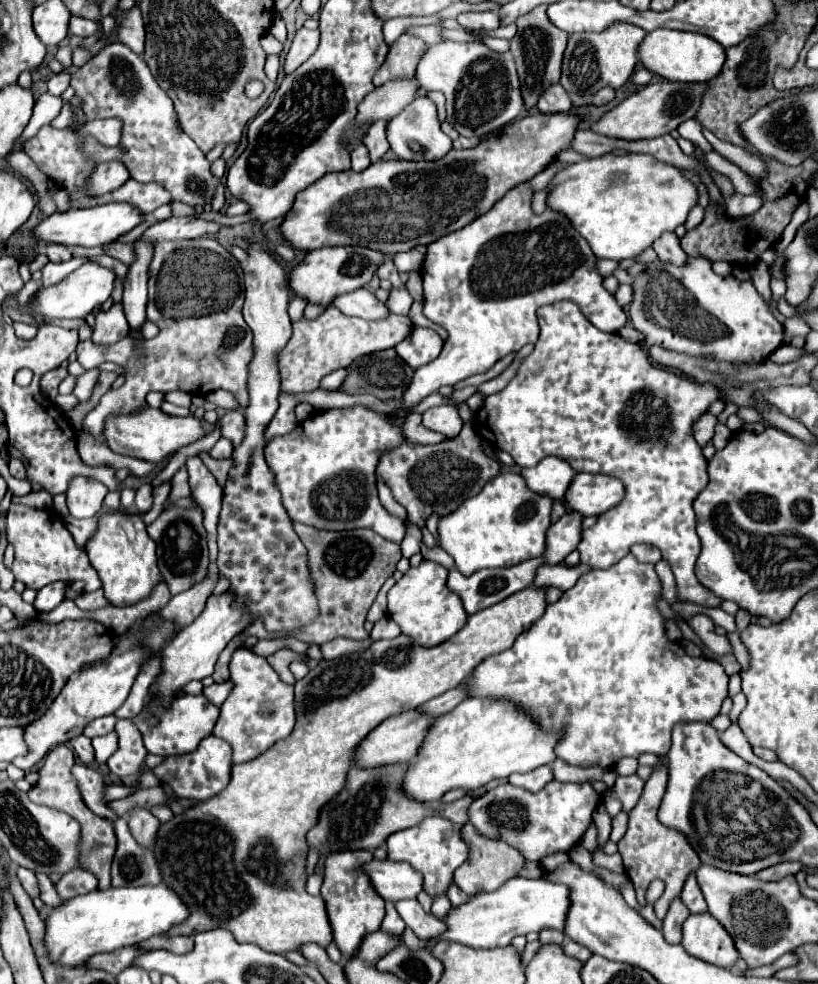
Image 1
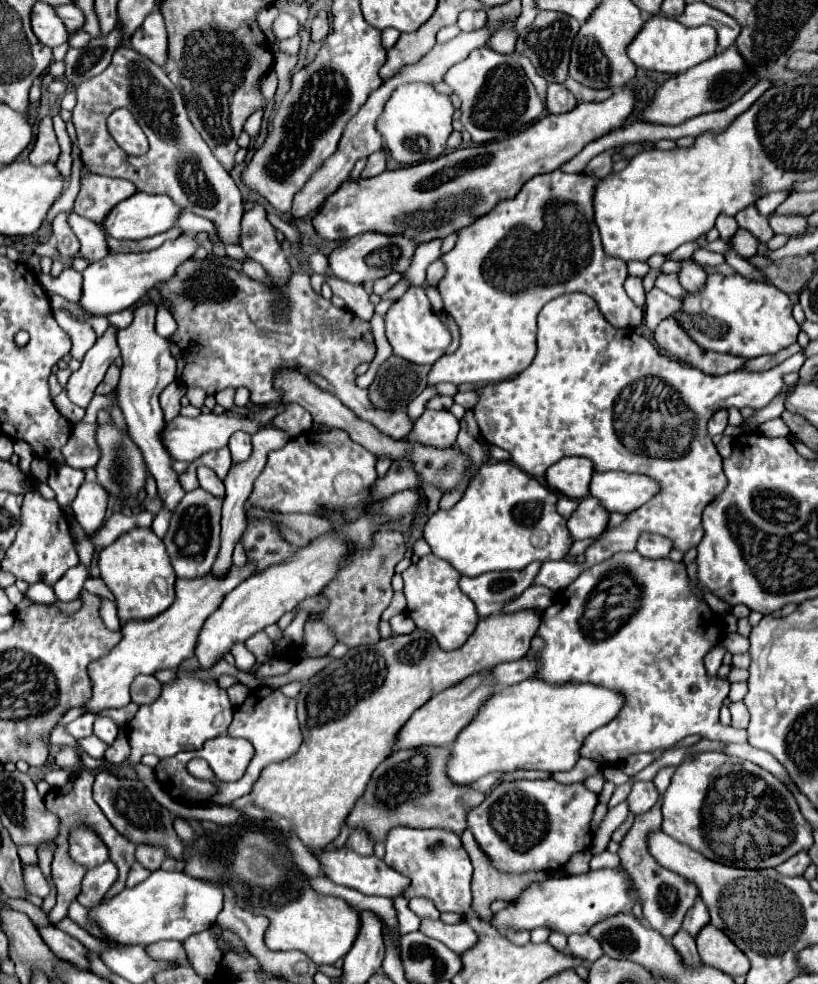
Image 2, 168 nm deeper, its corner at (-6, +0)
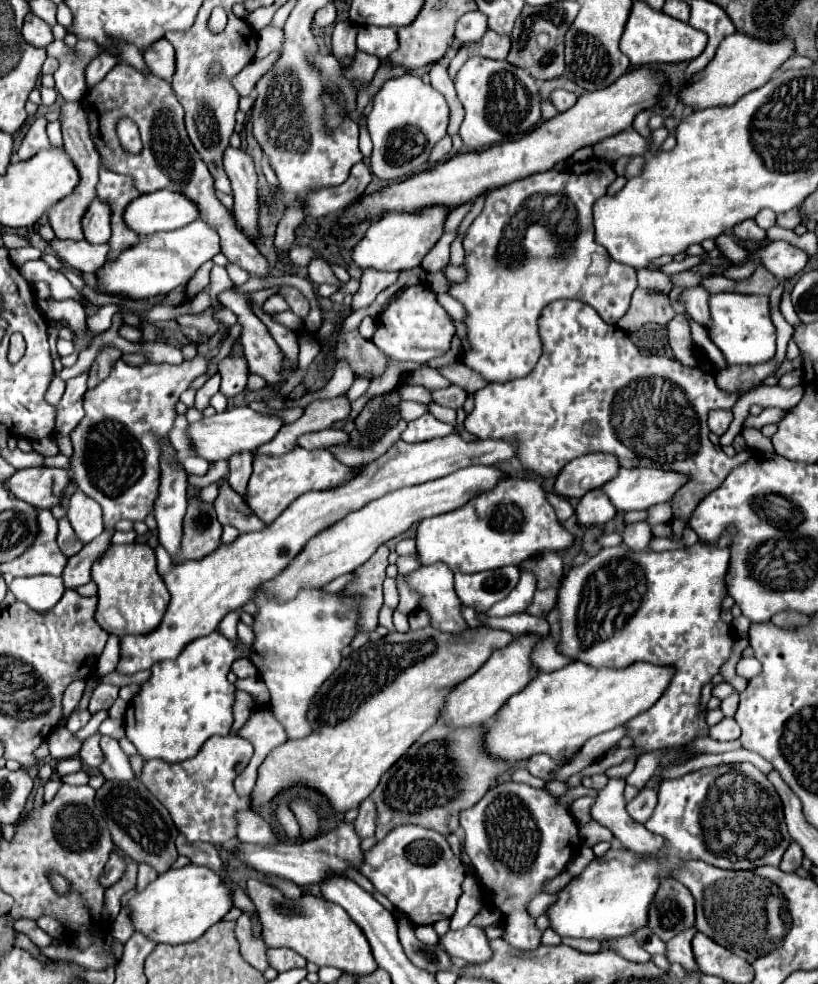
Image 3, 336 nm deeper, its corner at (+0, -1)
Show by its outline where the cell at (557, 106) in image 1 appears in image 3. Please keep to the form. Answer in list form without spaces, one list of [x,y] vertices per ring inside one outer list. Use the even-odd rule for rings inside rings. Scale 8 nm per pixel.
[[[552,90],[552,94],[550,94],[550,102],[554,104],[554,108],[558,112],[566,112],[568,108],[572,108],[576,104],[576,100],[578,100],[576,94],[566,92],[566,90]]]

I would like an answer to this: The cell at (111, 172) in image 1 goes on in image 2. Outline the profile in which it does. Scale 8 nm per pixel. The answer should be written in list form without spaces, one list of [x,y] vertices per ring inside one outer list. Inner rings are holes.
[[[82,173],[80,193],[74,201],[74,211],[80,217],[86,217],[100,227],[106,215],[120,201],[128,199],[134,193],[136,193],[136,187],[130,181],[116,181],[110,177]]]

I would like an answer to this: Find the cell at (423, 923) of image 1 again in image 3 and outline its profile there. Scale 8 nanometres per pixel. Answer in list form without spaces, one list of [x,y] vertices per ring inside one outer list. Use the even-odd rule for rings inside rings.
[[[466,926],[462,930],[448,930],[440,938],[440,946],[456,958],[462,958],[470,964],[486,962],[492,956],[488,938],[482,928],[478,926]]]

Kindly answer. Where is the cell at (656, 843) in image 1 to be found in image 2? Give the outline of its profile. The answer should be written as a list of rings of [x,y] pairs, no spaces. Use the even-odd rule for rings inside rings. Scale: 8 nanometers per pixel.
[[[658,801],[658,805],[654,805],[648,813],[642,813],[640,817],[634,819],[632,829],[620,841],[618,857],[620,857],[622,867],[636,881],[636,887],[638,887],[638,893],[640,893],[640,901],[642,901],[642,909],[644,909],[646,921],[650,923],[650,927],[654,931],[658,931],[662,937],[666,937],[670,941],[678,933],[686,911],[698,899],[698,889],[688,879],[684,879],[684,877],[680,877],[680,875],[676,875],[676,873],[660,867],[654,861],[654,857],[648,853],[648,847],[646,847],[644,837],[648,837],[648,833],[652,829],[660,829],[660,821],[662,821],[662,813],[660,813],[660,801]]]

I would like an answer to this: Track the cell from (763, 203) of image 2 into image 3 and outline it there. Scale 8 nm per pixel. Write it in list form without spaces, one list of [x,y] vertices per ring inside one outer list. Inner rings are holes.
[[[760,210],[758,214],[756,214],[756,224],[760,226],[760,228],[764,228],[764,230],[768,230],[770,226],[774,226],[776,224],[776,214],[772,212],[772,210]]]

